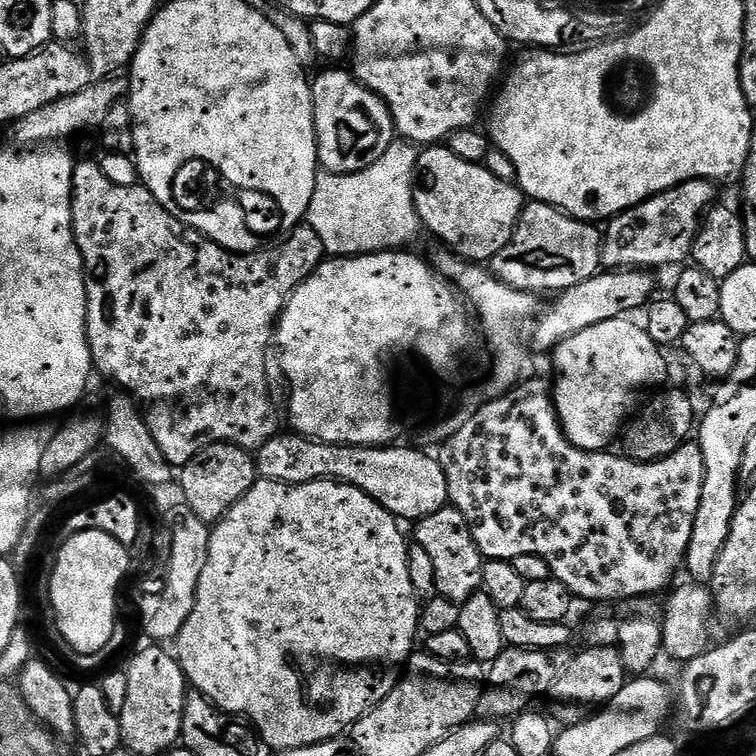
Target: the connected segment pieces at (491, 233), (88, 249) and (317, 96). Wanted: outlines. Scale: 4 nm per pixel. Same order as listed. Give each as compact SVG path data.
M428 146L417 155L416 183L412 193L421 225L427 231L429 228L444 243L441 245L447 246L455 255L468 262L491 262L508 245L526 203L524 193L516 184L507 184L502 182L502 178L494 178L494 174L490 174L483 163L466 162L447 146Z
M95 159L84 160L75 165L72 169L72 233L76 239L78 250L84 256L84 281L86 282L86 298L88 299L88 345L92 351L92 362L97 373L101 372L108 380L113 380L117 384L117 389L123 390L125 393L131 394L142 405L142 411L148 421L148 429L150 434L154 434L154 442L158 442L158 446L162 450L162 454L172 463L173 469L179 470L185 464L189 464L197 454L202 450L206 450L215 444L237 444L239 448L246 448L249 450L259 450L266 442L270 442L273 436L277 435L278 428L272 421L272 392L268 389L268 348L273 347L274 333L276 331L276 322L279 320L284 308L288 304L288 299L294 294L294 290L305 278L317 268L322 261L326 259L326 253L322 246L322 238L318 238L318 234L314 234L312 227L304 222L300 227L292 232L287 233L283 237L284 240L277 248L264 248L254 252L232 252L228 248L223 248L215 239L204 236L200 232L194 231L187 223L184 224L178 217L172 216L169 209L163 208L161 204L154 198L154 194L150 194L150 190L141 186L139 183L134 186L114 186L114 182L110 182L110 178L106 178L106 174L102 174L99 163Z
M328 70L332 72L324 72L320 77L311 81L312 86L312 105L314 106L314 126L316 127L316 146L320 150L319 167L326 172L337 172L338 174L354 174L358 170L366 170L370 166L374 166L374 162L378 162L378 158L382 158L382 154L386 154L386 150L394 143L394 129L392 127L392 116L388 112L388 107L381 102L379 96L375 94L356 79L351 71L336 72L340 70Z

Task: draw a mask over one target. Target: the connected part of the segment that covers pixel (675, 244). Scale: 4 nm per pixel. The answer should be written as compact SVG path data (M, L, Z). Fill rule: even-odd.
M688 180L659 192L635 208L627 208L607 221L602 232L600 245L600 263L609 272L627 272L629 270L656 270L652 268L668 268L671 264L683 265L692 255L692 244L696 241L696 233L700 230L702 217L709 208L717 203L717 185L710 180Z

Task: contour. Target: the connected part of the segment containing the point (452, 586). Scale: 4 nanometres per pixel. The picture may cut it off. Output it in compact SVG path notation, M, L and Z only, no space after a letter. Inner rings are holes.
M442 507L434 514L418 521L415 528L415 543L420 544L422 550L426 550L426 555L431 558L434 565L436 591L440 598L448 599L456 605L462 605L481 591L482 570L486 561L474 542L474 534L466 518L462 518L457 508Z

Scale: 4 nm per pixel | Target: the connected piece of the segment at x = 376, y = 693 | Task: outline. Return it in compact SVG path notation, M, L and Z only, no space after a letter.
M257 479L254 487L211 529L206 570L202 570L202 578L198 578L194 610L174 644L185 681L205 700L212 701L220 711L237 718L247 718L269 749L309 748L343 737L353 724L358 723L371 708L392 693L398 683L398 676L380 671L383 668L396 668L399 664L400 667L407 665L414 652L412 643L421 631L422 604L414 594L414 586L410 586L410 544L404 541L399 526L397 517L374 498L350 484L333 479L311 480L308 484L279 484L273 480Z

